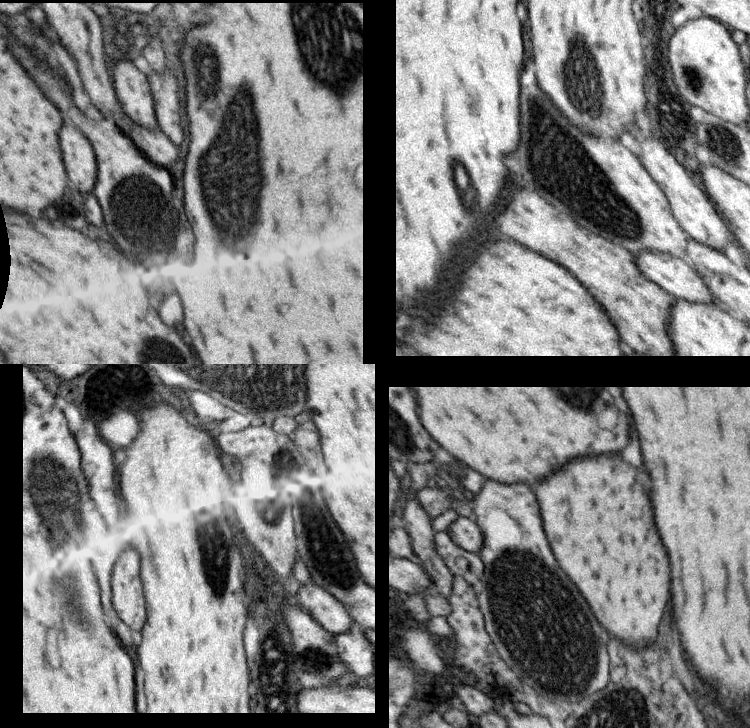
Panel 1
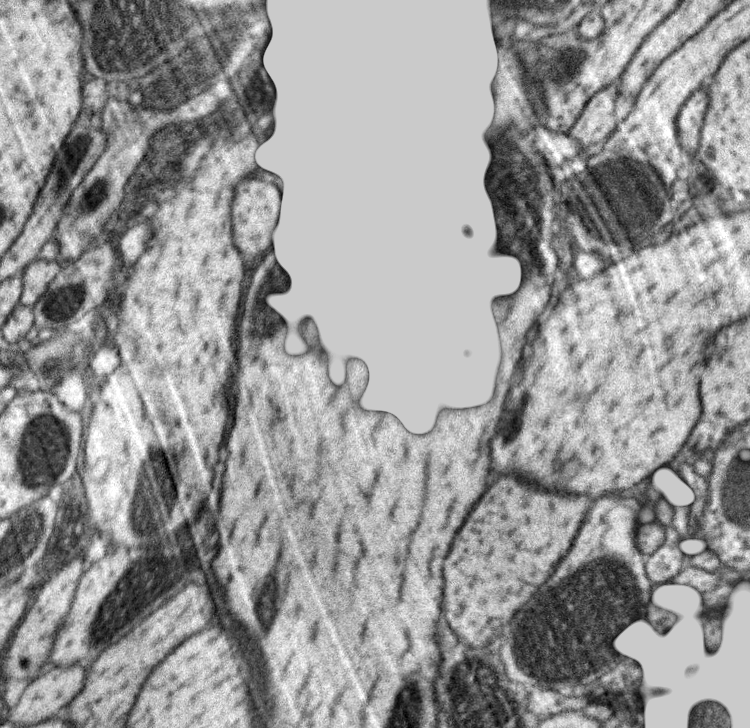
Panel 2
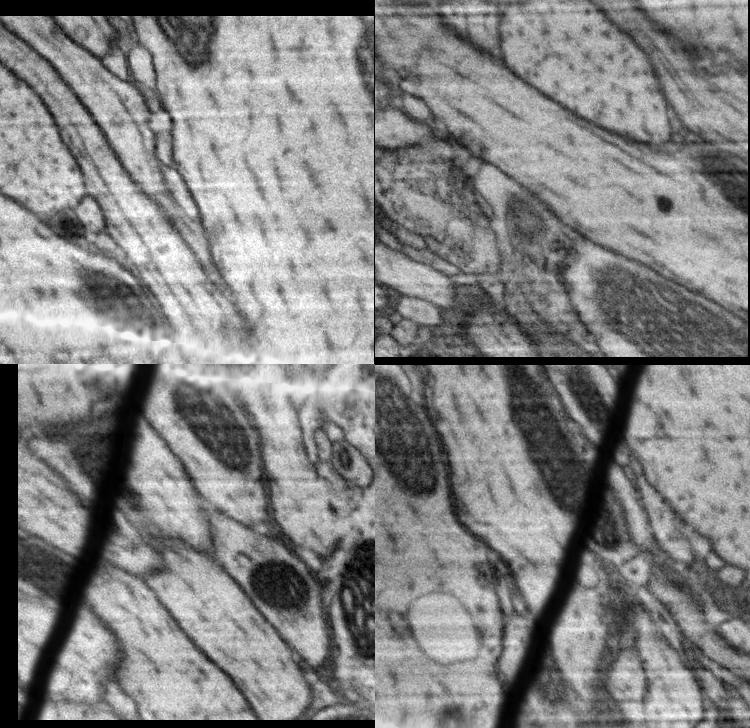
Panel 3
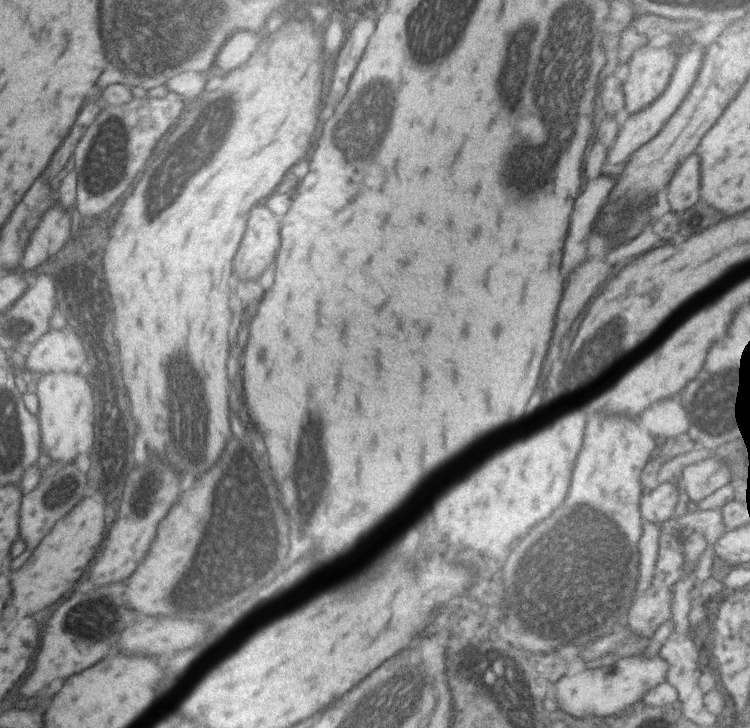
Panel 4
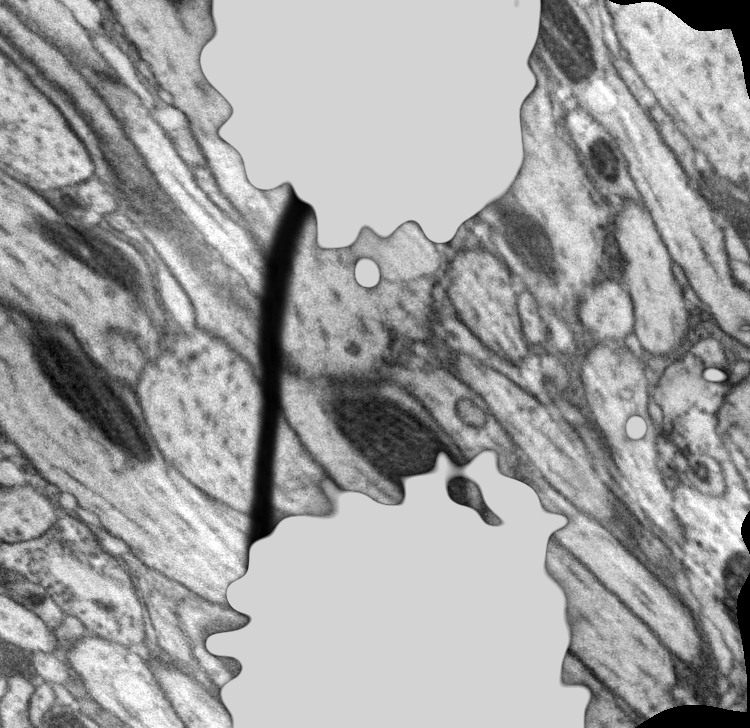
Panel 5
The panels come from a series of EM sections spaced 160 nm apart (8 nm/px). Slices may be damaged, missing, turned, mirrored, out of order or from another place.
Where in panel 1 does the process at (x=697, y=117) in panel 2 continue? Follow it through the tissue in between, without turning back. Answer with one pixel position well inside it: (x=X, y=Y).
(x=80, y=158)

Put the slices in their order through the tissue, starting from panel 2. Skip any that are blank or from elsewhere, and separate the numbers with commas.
2, 1, 4, 3, 5

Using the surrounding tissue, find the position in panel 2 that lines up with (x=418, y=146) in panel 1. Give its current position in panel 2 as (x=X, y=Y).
(x=333, y=514)

